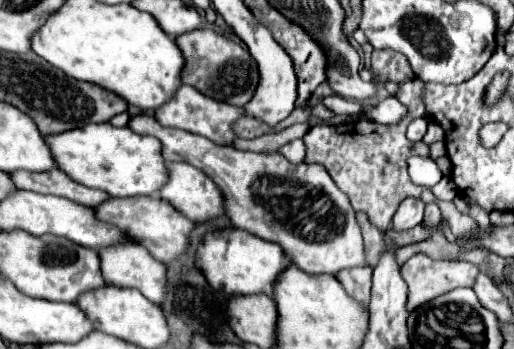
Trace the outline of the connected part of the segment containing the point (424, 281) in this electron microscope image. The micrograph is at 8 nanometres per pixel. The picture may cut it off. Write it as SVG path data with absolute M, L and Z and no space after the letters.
M416 254L404 262L400 274L408 284L408 312L412 312L444 292L472 286L478 268L470 262L444 262Z

